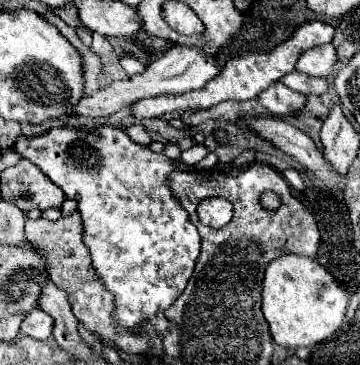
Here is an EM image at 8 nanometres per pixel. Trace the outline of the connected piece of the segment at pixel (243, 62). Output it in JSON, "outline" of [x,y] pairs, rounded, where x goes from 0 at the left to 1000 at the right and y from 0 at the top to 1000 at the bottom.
{"outline":[[[900,63],[900,68],[839,68],[833,79],[822,79],[822,90],[811,96],[811,107],[800,107],[794,118],[772,123],[756,145],[744,140],[722,140],[722,145],[683,145],[667,151],[644,167],[628,173],[622,195],[589,216],[567,244],[556,249],[528,249],[511,260],[444,260],[444,266],[422,266],[422,271],[400,271],[383,277],[378,288],[367,288],[367,315],[383,326],[422,326],[422,321],[444,321],[456,310],[478,310],[478,304],[511,304],[528,293],[556,293],[556,299],[578,299],[600,282],[617,282],[628,271],[711,271],[711,260],[744,238],[744,227],[778,222],[789,205],[811,200],[822,184],[822,167],[833,162],[839,145],[861,140],[878,123],[900,123],[917,118],[928,107],[928,74]]]}

